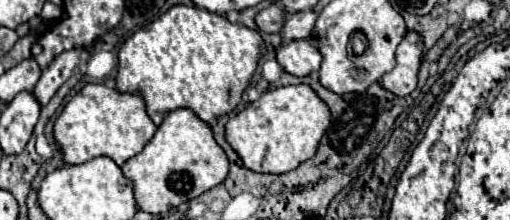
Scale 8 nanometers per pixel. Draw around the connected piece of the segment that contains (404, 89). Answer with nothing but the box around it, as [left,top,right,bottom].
[381,32,423,96]

